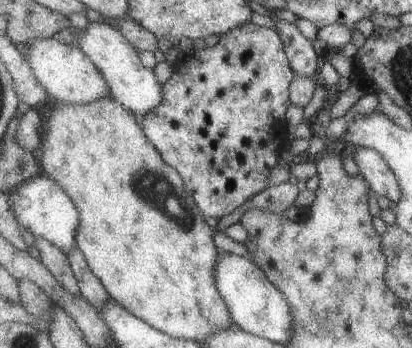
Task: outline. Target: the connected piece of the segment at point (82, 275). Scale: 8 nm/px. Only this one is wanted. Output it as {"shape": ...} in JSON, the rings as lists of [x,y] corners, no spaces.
{"shape":[[[74,246],[72,252],[68,252],[68,258],[75,272],[76,278],[80,284],[80,292],[86,300],[94,305],[94,308],[102,310],[104,304],[111,299],[108,290],[102,281],[94,274],[94,271],[88,266],[88,260],[84,256],[84,252]]]}

